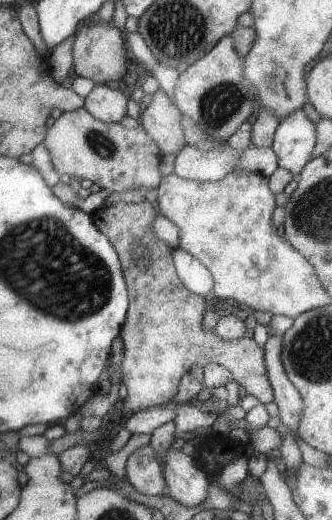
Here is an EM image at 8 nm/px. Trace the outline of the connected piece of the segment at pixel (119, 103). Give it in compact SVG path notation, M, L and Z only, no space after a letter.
M95 85L85 99L84 108L99 121L117 123L126 116L127 102L128 99L119 90Z

